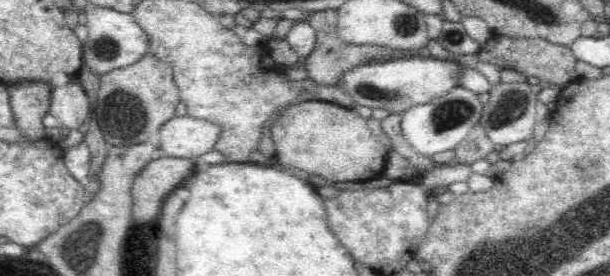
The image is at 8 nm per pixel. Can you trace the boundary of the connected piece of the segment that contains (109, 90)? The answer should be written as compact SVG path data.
M148 53L136 63L125 68L111 69L108 73L101 75L95 115L107 143L113 146L144 143L144 140L155 138L160 126L176 116L174 111L180 102L180 96L172 72L173 69L169 63Z

